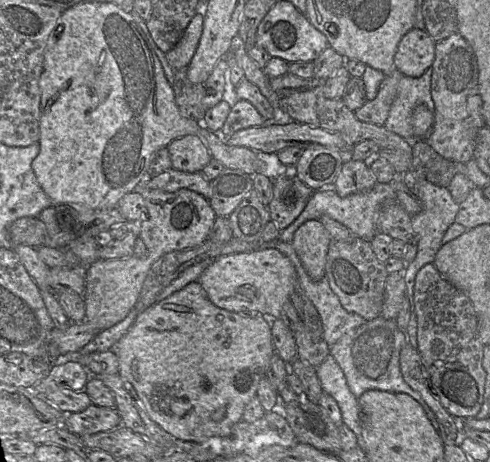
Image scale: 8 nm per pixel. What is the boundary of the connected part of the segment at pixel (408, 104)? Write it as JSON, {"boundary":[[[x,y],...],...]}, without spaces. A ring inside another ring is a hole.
{"boundary":[[[431,67],[419,78],[404,75],[398,86],[398,95],[392,104],[385,127],[406,140],[414,138],[412,114],[419,104],[425,104],[435,113],[431,96]]]}

